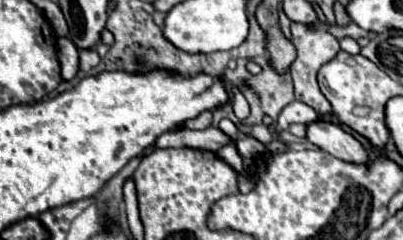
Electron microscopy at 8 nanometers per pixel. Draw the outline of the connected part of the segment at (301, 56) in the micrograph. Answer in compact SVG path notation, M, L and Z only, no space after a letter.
M291 23L291 43L295 45L297 49L297 57L291 65L291 77L293 77L293 83L295 83L295 99L313 107L319 115L325 115L331 111L331 105L329 101L325 99L325 95L319 91L319 85L317 85L317 71L321 69L321 65L329 63L339 51L339 41L329 35L325 31L325 27L321 23L315 23L315 25L301 25L301 23Z

